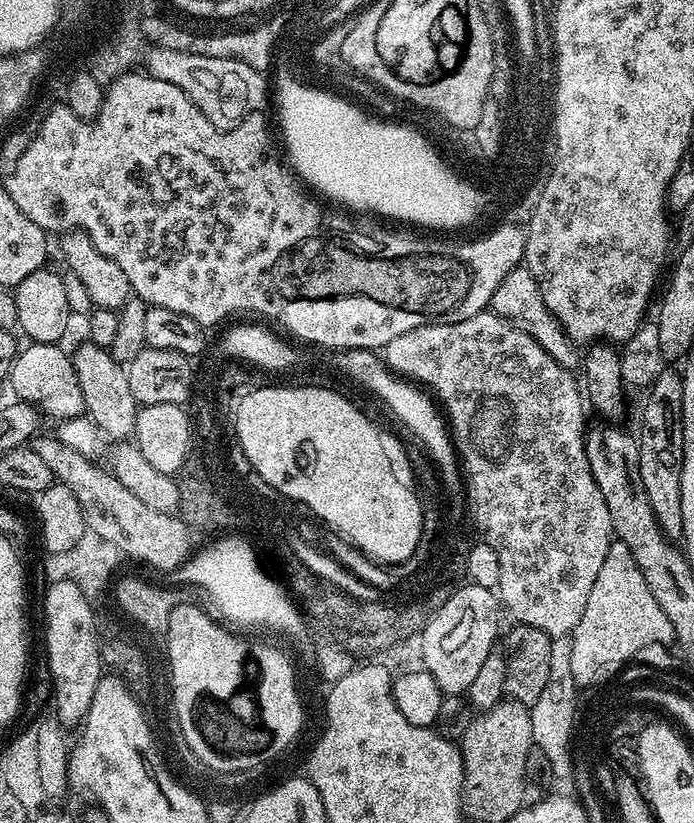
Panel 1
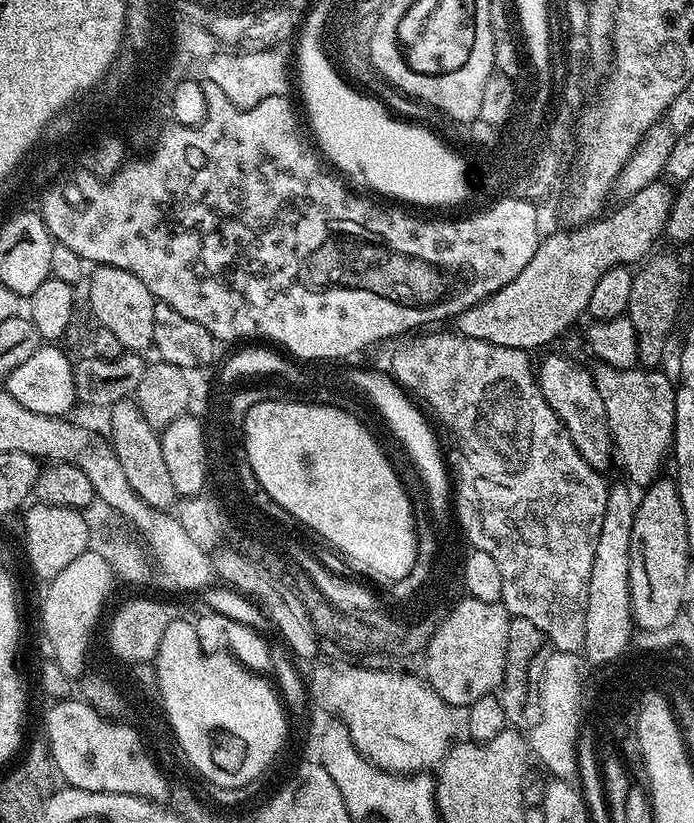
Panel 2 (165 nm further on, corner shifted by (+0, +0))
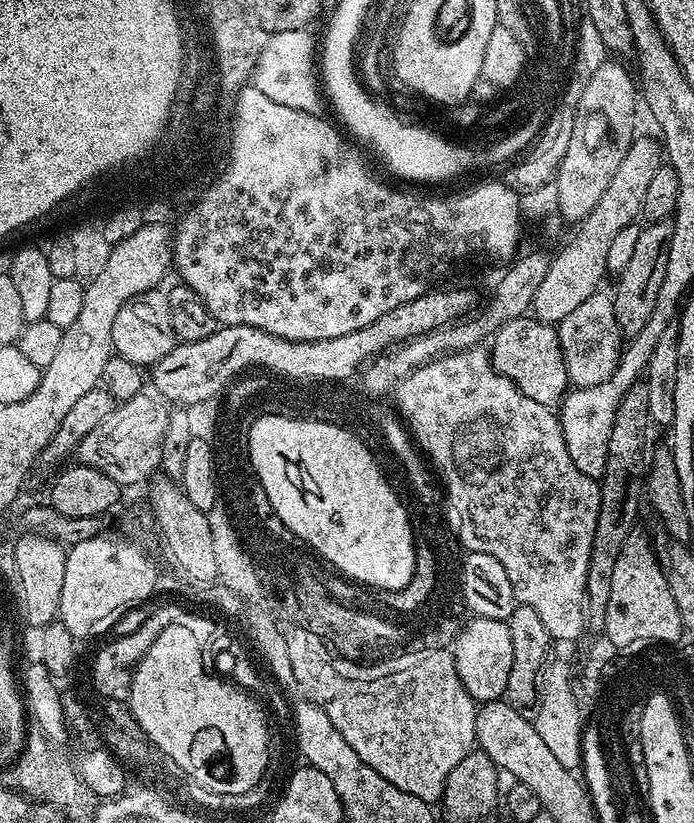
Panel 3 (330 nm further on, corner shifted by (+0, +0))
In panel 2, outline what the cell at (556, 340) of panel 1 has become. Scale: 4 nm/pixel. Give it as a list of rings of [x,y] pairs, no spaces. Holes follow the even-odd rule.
[[[599,362],[593,365],[590,371],[594,386],[602,398],[602,406],[606,406],[608,432],[612,435],[615,459],[620,459],[628,475],[627,483],[643,490],[661,479],[664,459],[667,456],[669,459],[674,444],[677,385],[664,370],[649,370],[639,366],[615,368]]]

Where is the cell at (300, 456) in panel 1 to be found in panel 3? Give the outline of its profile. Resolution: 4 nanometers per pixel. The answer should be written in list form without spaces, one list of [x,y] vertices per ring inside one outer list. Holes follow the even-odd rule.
[[[269,414],[257,415],[255,419],[258,427],[252,428],[254,466],[260,468],[261,485],[285,527],[304,540],[317,557],[329,560],[337,573],[350,580],[372,590],[398,591],[406,587],[415,570],[409,509],[404,508],[388,485],[389,477],[382,473],[377,457],[368,453],[369,445],[355,431],[326,421]]]

